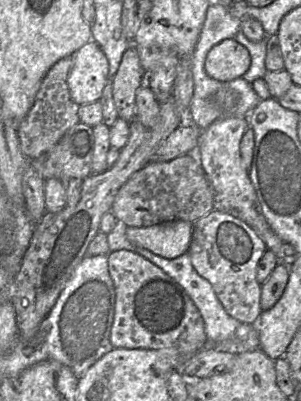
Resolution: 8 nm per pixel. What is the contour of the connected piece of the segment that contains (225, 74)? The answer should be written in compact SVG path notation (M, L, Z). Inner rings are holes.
M235 38L224 39L209 50L204 68L209 77L229 82L246 73L250 60L248 50Z

